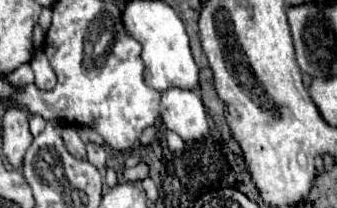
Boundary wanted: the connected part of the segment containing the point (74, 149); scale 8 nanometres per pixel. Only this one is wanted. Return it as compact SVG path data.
M63 127L61 137L63 137L65 147L69 149L69 153L73 153L73 157L77 157L77 159L87 159L87 155L85 155L85 143L83 143L83 139L79 137L79 133L77 133L75 127Z

